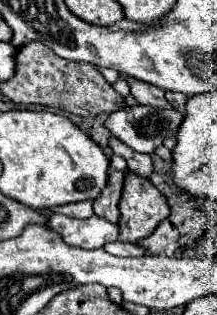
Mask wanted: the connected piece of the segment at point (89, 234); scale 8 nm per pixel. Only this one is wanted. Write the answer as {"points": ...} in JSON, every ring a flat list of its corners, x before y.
{"points":[[54,213,48,219,48,225,62,237,66,245,82,247,82,249,98,249,110,241,118,239,118,225,92,215,90,219,72,219]]}

